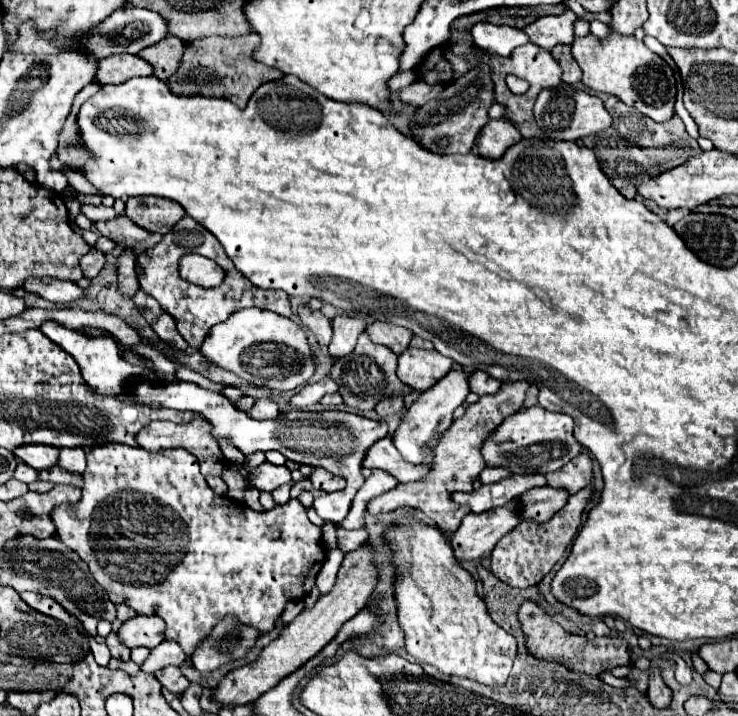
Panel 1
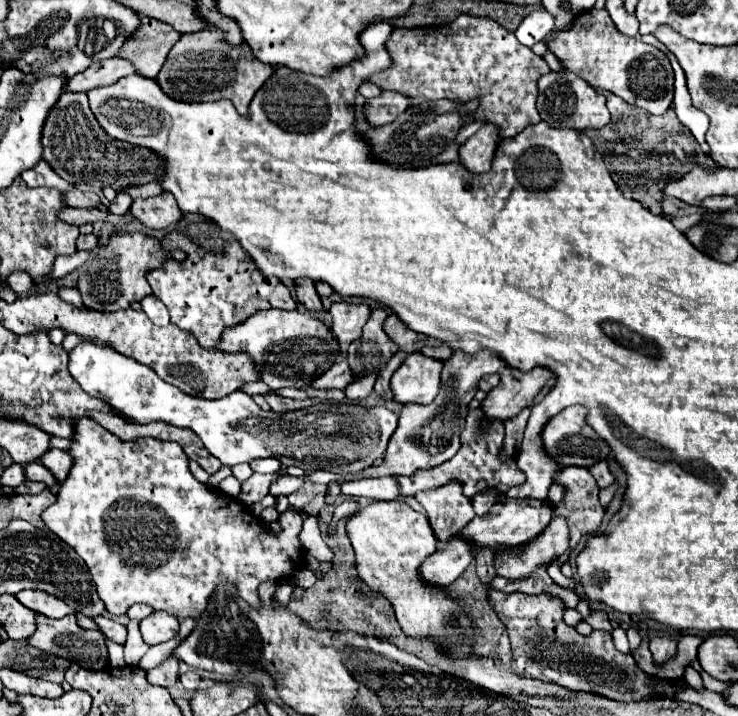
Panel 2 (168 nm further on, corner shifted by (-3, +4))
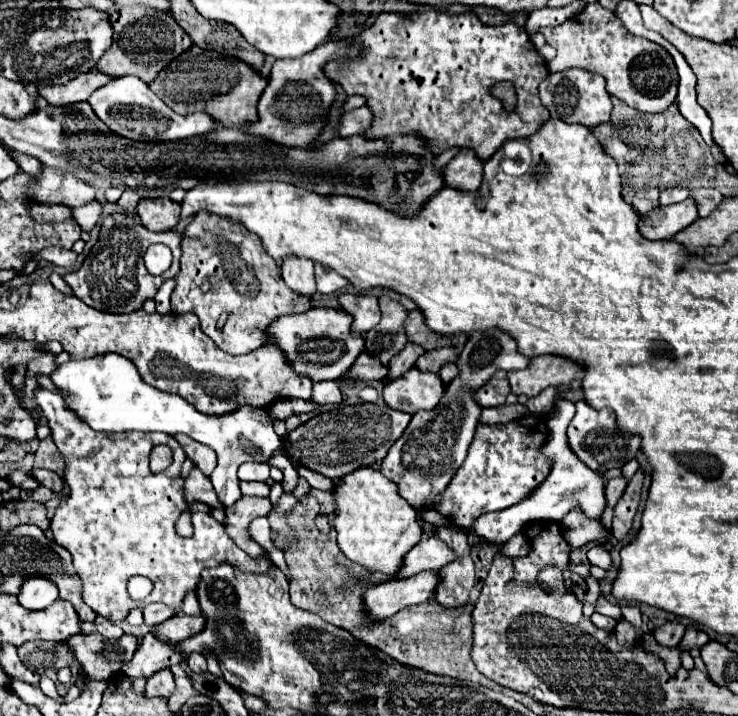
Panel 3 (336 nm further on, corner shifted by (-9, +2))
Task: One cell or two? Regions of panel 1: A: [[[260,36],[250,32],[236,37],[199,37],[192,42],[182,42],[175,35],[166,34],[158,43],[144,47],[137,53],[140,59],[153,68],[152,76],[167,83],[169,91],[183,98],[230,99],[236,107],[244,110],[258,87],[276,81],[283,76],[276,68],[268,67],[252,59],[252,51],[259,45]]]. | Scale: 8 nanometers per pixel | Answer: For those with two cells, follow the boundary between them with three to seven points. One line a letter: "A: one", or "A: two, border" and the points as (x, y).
A: two, border (184, 42), (179, 62), (165, 81)

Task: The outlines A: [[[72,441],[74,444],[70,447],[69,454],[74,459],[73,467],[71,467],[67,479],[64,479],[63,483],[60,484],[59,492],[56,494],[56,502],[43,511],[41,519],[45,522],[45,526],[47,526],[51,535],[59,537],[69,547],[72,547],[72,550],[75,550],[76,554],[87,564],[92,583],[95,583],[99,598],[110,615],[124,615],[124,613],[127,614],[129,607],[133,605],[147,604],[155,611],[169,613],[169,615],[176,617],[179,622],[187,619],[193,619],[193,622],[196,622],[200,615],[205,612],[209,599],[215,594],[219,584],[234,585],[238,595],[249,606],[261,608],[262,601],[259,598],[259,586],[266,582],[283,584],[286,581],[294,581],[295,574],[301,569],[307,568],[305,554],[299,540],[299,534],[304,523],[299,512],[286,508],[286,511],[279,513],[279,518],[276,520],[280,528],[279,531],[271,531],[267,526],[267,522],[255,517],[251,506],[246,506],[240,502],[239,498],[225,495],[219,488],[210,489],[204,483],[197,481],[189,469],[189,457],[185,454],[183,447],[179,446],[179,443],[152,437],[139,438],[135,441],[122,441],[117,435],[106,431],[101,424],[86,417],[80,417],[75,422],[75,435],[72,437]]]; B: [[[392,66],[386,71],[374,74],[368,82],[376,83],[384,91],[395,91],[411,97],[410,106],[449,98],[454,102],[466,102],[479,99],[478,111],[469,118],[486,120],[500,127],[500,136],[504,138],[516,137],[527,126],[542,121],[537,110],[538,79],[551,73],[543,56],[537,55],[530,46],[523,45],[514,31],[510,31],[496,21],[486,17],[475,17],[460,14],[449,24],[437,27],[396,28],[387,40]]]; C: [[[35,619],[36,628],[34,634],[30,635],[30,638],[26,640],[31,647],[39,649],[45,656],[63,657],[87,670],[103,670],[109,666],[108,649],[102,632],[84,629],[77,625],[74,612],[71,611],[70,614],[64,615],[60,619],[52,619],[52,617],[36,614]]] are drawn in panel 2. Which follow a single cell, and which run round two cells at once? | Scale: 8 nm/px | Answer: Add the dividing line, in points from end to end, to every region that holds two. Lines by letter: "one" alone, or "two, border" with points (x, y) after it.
A: one
B: one
C: one

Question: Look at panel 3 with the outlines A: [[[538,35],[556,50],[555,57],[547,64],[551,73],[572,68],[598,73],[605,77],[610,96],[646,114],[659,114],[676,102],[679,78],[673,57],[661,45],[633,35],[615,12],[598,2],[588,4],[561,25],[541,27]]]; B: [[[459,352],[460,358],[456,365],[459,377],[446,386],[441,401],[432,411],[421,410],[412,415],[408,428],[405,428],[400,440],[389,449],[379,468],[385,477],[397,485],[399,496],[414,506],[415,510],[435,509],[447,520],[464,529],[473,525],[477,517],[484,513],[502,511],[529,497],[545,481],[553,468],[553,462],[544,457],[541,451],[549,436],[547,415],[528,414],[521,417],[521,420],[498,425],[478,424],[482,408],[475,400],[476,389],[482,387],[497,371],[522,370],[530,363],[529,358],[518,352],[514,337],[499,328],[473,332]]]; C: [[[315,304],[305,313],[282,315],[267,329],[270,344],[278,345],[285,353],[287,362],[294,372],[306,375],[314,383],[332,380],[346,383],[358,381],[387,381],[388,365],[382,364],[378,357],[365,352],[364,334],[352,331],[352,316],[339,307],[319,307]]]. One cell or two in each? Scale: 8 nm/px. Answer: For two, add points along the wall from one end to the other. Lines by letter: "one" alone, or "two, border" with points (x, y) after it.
A: one
B: two, border (478, 424), (463, 462), (443, 489), (441, 501), (435, 508)
C: two, border (364, 351), (352, 363), (341, 378), (341, 381)

